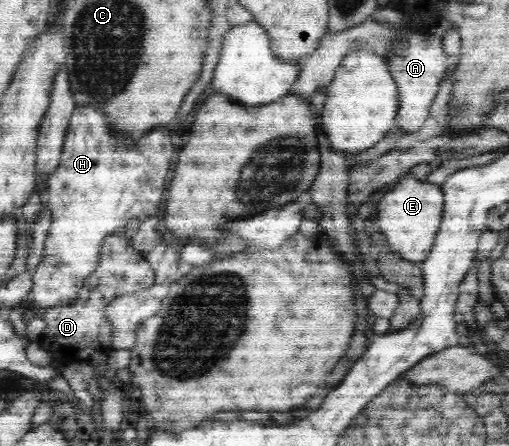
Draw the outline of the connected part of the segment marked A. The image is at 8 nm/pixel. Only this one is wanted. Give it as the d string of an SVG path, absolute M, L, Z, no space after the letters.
M405 32L401 33L401 45L397 54L390 59L390 72L399 90L399 109L396 123L399 131L417 133L429 117L429 109L439 93L439 85L447 71L447 54L443 49L441 36L431 33Z

